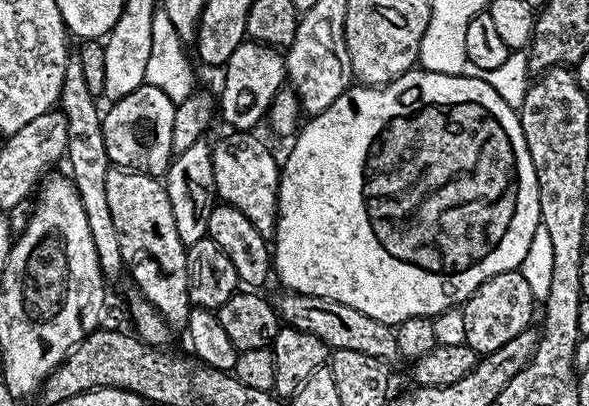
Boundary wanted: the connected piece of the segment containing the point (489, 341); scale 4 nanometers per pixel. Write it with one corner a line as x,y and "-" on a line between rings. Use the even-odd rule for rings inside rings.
522,270
506,271
489,277
474,291
461,307
465,317
466,344
480,356
493,353
505,345
505,341
513,341
517,333
528,330
532,326
531,314
536,314
537,301
525,281

